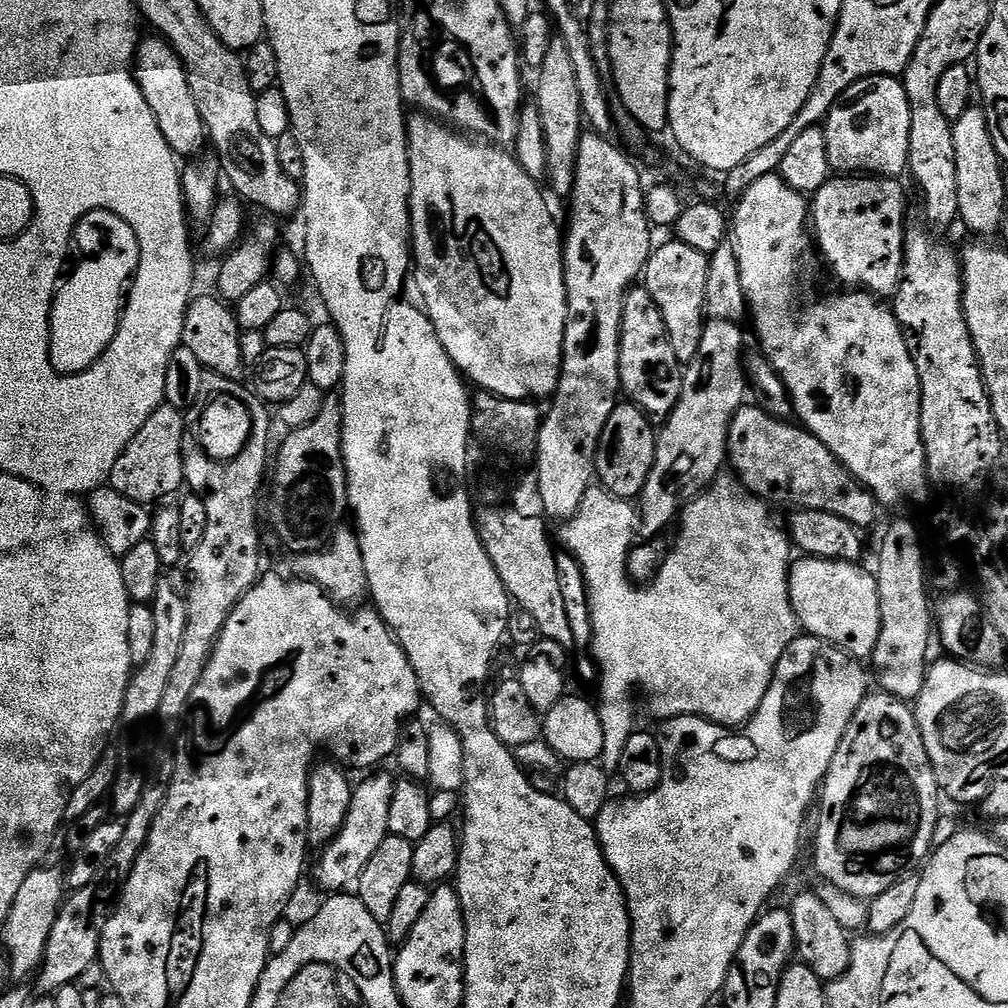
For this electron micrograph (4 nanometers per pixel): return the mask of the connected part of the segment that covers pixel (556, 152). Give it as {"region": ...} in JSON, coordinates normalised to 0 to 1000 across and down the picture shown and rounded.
{"region":[[[555,34],[549,35],[546,50],[542,50],[542,58],[539,60],[533,75],[536,76],[532,79],[530,103],[536,110],[538,129],[541,130],[542,157],[544,158],[542,179],[543,182],[548,182],[548,187],[554,193],[563,196],[567,193],[567,186],[571,180],[571,154],[573,153],[576,134],[581,127],[581,120],[577,109],[577,97],[573,97],[573,80],[569,73],[565,53],[562,51],[562,42]]]}

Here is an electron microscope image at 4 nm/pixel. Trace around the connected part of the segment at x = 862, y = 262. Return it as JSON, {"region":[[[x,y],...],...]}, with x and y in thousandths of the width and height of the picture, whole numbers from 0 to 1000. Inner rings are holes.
{"region":[[[829,173],[820,179],[815,186],[805,195],[804,198],[804,226],[808,231],[808,242],[812,247],[813,253],[821,261],[823,269],[829,273],[829,278],[841,288],[856,288],[864,290],[873,296],[881,296],[888,291],[890,284],[893,283],[893,275],[897,273],[897,232],[899,223],[897,217],[901,214],[901,194],[897,191],[897,187],[893,184],[894,180],[880,175],[867,175],[864,173]]]}

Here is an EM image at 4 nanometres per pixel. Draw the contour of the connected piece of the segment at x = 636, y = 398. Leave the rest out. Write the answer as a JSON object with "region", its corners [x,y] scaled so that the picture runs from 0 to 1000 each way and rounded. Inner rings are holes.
{"region":[[[637,284],[624,286],[615,324],[615,383],[618,392],[644,414],[661,415],[669,407],[679,382],[677,358],[669,351],[657,308]]]}

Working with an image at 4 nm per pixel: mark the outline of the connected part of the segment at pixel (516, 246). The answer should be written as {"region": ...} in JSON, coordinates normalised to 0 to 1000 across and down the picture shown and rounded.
{"region":[[[416,109],[404,116],[405,124],[405,164],[407,165],[407,250],[411,255],[411,278],[417,285],[417,294],[421,297],[420,309],[429,316],[431,327],[446,355],[452,360],[457,370],[473,386],[489,389],[500,397],[526,397],[547,394],[556,381],[556,367],[560,364],[560,328],[563,318],[563,293],[560,279],[560,243],[558,226],[552,223],[540,194],[536,191],[537,184],[518,167],[507,150],[496,145],[489,145],[475,138],[465,138],[463,134],[449,129],[443,122],[430,117]]]}

